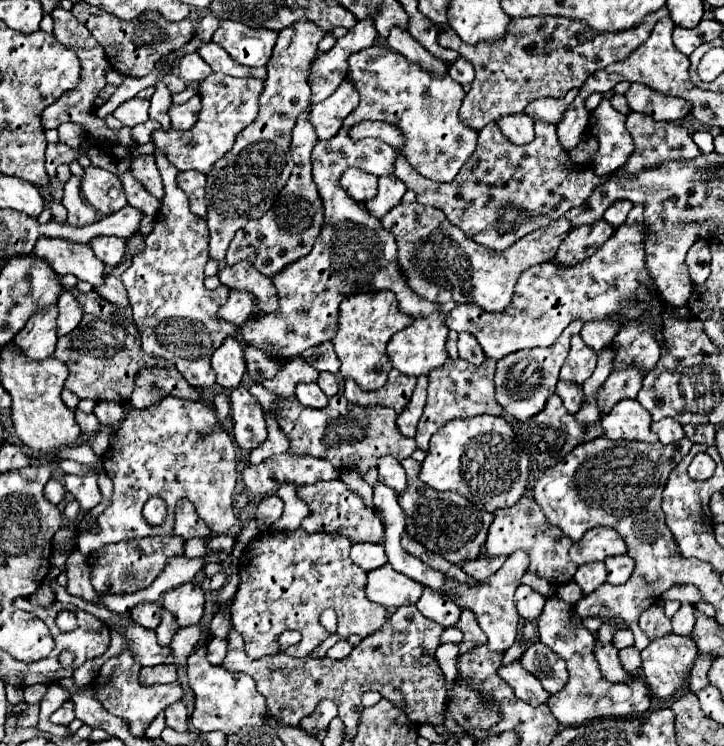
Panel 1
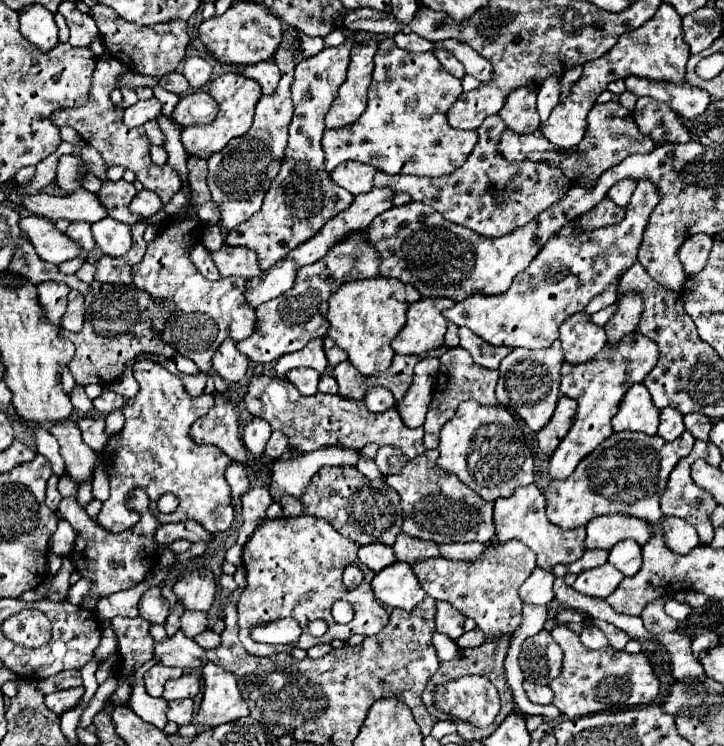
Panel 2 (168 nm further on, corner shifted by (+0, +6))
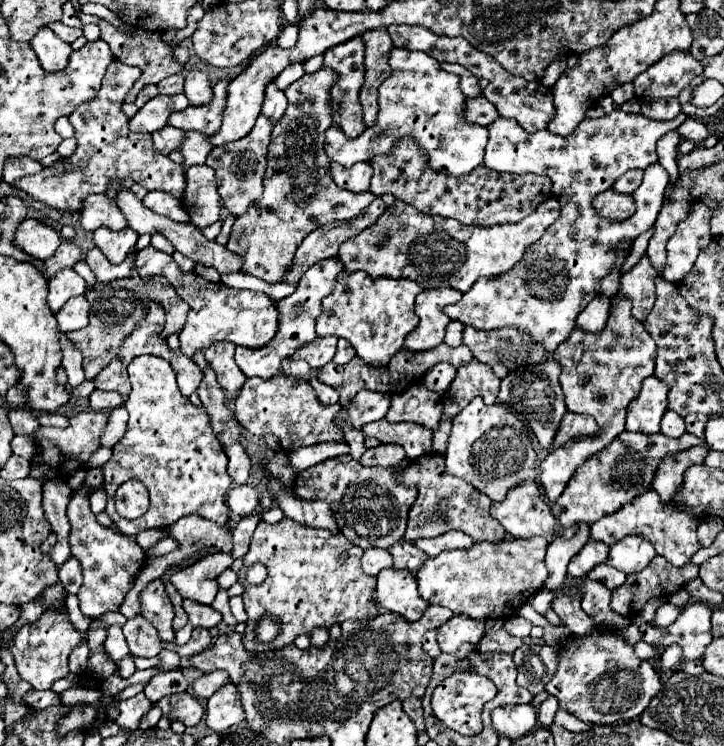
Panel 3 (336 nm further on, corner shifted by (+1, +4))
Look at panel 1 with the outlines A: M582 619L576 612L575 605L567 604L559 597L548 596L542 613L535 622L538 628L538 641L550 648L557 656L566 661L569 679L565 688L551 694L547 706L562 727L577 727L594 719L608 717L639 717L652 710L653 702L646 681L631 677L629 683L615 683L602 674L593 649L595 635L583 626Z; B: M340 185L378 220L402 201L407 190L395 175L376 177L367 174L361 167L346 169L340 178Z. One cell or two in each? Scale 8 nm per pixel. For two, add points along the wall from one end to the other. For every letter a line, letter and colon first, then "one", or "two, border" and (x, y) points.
A: one
B: two, border (379, 177), (377, 179), (377, 191), (372, 198), (367, 199), (363, 203)

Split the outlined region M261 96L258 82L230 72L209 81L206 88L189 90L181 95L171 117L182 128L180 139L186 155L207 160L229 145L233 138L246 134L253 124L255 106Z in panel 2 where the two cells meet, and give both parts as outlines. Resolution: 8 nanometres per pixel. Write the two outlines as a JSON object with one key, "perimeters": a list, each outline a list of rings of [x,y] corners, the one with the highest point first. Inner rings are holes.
{"perimeters":[[[[238,73],[220,74],[215,80],[209,81],[206,86],[208,94],[218,103],[218,112],[214,121],[209,124],[196,124],[185,126],[180,133],[180,139],[184,146],[184,151],[189,157],[202,158],[207,160],[214,153],[220,152],[224,146],[229,145],[233,138],[242,137],[250,130],[253,124],[255,106],[263,96],[258,85],[251,78],[238,75]]],[[[203,88],[189,90],[181,95],[171,117],[181,128],[185,128],[196,124],[209,124],[215,120],[217,112],[218,103]]]]}

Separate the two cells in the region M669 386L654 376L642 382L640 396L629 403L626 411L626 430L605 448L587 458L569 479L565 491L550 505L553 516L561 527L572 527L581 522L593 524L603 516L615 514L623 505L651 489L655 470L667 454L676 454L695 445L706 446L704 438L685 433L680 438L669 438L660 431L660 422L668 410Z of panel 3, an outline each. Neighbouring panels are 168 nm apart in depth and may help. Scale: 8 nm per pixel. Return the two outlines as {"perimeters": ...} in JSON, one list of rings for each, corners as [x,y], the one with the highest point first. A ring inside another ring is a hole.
{"perimeters":[[[[654,376],[642,382],[640,396],[629,403],[626,430],[657,434],[665,411],[668,410],[669,386]]],[[[623,430],[609,445],[605,446],[597,454],[594,454],[594,456],[587,458],[575,470],[573,477],[569,479],[565,487],[565,491],[561,493],[556,502],[550,505],[552,514],[559,521],[559,525],[565,528],[578,525],[581,522],[591,525],[593,522],[603,518],[603,516],[615,514],[616,510],[619,510],[627,502],[651,489],[655,470],[657,470],[659,464],[665,458],[665,455],[676,454],[695,445],[706,446],[704,438],[698,438],[698,436],[688,433],[683,434],[680,438],[669,438],[668,436],[664,436],[661,431],[657,432],[657,434],[649,435],[643,432]]]]}

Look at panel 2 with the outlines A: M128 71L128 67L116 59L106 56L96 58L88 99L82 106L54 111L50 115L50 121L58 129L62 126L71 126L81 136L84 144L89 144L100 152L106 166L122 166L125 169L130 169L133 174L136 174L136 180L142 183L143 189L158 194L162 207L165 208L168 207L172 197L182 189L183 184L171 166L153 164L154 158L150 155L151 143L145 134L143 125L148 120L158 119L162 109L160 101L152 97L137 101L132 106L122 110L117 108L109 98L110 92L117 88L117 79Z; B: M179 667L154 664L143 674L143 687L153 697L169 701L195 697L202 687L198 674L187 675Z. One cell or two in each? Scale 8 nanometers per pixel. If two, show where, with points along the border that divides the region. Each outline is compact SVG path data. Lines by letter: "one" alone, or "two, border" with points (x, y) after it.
A: two, border (123, 110), (122, 120), (127, 125), (142, 127)
B: two, border (183, 674), (168, 679), (163, 684), (161, 696)

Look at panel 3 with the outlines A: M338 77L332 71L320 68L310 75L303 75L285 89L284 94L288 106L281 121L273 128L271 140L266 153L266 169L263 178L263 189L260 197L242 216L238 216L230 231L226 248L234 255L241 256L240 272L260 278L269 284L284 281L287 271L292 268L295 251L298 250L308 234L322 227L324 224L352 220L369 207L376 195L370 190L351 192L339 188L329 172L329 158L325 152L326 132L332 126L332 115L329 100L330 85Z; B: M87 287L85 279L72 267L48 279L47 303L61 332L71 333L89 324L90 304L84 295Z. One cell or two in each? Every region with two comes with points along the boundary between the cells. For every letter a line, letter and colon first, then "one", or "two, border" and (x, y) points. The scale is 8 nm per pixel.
A: one
B: two, border (83, 295), (73, 295), (56, 313)

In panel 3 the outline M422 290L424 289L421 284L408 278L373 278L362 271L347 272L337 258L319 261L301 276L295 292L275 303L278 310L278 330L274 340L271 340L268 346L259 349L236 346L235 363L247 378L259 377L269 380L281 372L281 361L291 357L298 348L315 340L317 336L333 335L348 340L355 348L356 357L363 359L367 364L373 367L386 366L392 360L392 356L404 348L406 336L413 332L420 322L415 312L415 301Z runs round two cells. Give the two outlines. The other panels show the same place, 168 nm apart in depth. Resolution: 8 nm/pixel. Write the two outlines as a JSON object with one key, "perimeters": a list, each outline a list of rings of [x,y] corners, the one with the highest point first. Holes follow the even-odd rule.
{"perimeters":[[[[337,258],[319,261],[311,266],[301,276],[295,292],[275,303],[278,310],[278,330],[274,340],[271,340],[268,346],[259,349],[236,346],[235,363],[247,378],[259,377],[265,380],[273,378],[281,372],[280,365],[284,358],[291,357],[298,348],[317,338],[316,320],[322,312],[321,300],[329,296],[336,283],[337,275],[343,271],[345,268]]],[[[362,271],[340,272],[332,292],[321,300],[322,312],[317,316],[316,334],[348,340],[355,348],[356,357],[373,367],[386,366],[392,356],[404,348],[406,336],[420,322],[415,301],[422,290],[421,284],[408,278],[373,278]]]]}

